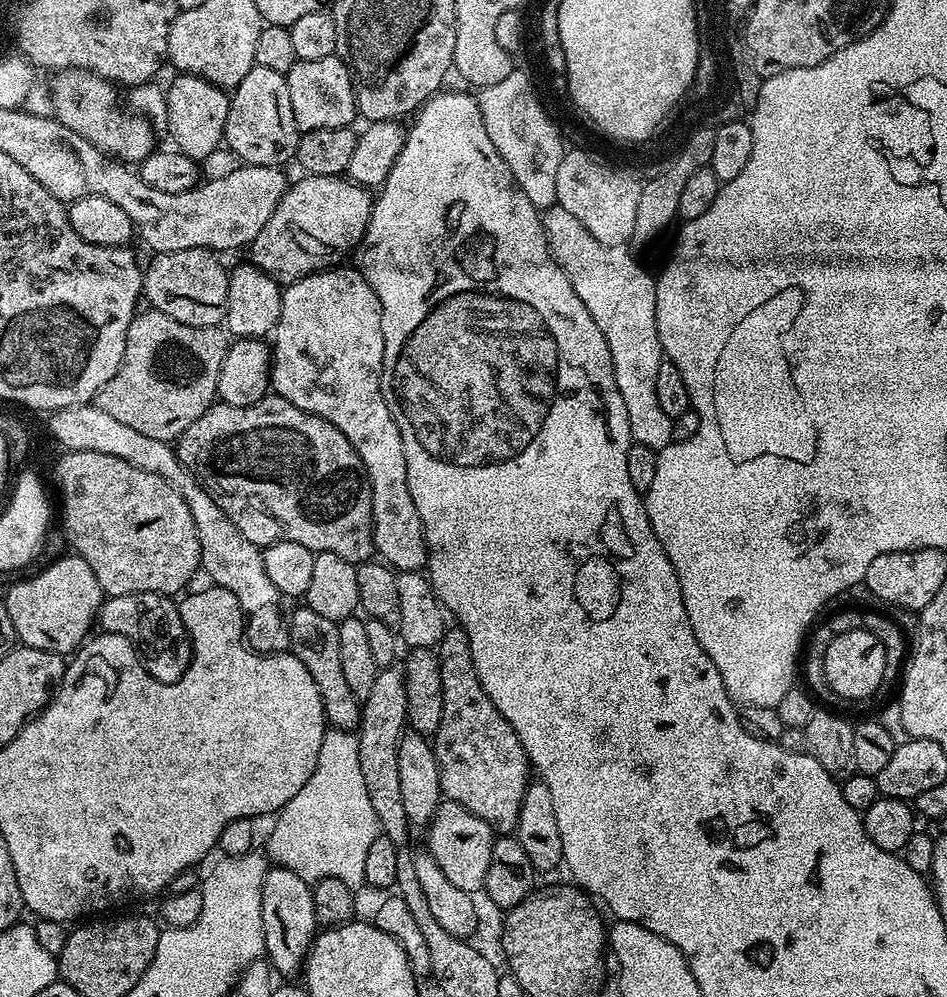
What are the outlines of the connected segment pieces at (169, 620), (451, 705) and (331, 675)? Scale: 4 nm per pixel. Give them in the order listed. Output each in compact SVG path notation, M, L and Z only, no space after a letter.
M153 592L109 596L100 605L98 624L103 631L122 634L133 645L139 646L146 657L148 673L158 682L178 682L192 664L192 639L188 637L177 601L172 596Z
M452 626L445 631L438 655L442 670L442 722L438 722L434 747L440 767L440 791L447 799L466 806L497 833L511 833L530 783L526 750L518 734L514 734L514 726L506 722L486 690L482 690L463 628Z
M300 606L300 608L294 609L293 612L289 611L286 619L288 622L288 647L291 655L296 656L298 662L302 662L302 666L306 666L306 670L310 670L310 678L314 678L314 686L318 686L318 694L322 698L325 721L333 728L355 729L360 723L362 701L354 698L354 694L350 690L350 685L346 683L346 678L342 671L342 661L338 651L337 621L322 618L322 614L314 614L314 610L310 610L306 606Z

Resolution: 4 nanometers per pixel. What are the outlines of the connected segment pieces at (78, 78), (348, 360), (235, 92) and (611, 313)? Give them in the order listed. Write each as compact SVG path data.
M67 68L64 72L55 73L51 79L51 111L70 130L82 134L82 138L86 138L96 148L109 154L114 153L116 159L125 162L135 161L139 148L149 147L147 144L151 142L154 133L152 124L143 115L128 110L123 112L116 105L117 89L111 80L103 80L101 76L84 72L80 68Z
M333 266L325 268L323 272L312 272L308 276L303 276L301 280L287 285L282 292L282 310L276 323L274 339L270 344L270 355L272 358L272 371L270 373L270 388L275 395L286 398L286 402L294 402L298 410L314 414L342 430L354 446L358 458L362 458L364 469L368 475L368 481L372 484L372 542L379 559L393 569L402 572L419 572L427 565L428 547L424 537L424 524L418 518L418 510L414 506L414 498L410 498L408 489L408 479L406 478L406 454L402 446L402 434L390 414L390 406L386 406L386 398L382 394L382 370L384 369L384 343L382 342L382 306L378 294L374 294L372 287L366 282L366 278L360 273L360 269L355 266Z
M254 66L238 86L231 89L224 127L223 143L245 165L280 168L296 154L300 129L294 122L294 106L290 106L290 90L285 73Z
M558 206L543 209L544 233L548 235L548 248L556 265L570 278L570 286L574 286L574 294L582 298L582 306L590 310L590 318L598 322L598 330L602 330L602 338L606 338L606 346L610 346L610 358L614 366L614 382L618 382L618 390L622 394L622 402L626 402L626 414L630 418L630 434L635 443L650 446L657 450L673 443L672 419L658 406L658 397L654 395L654 378L658 378L658 366L665 363L662 342L658 338L658 322L656 321L656 285L653 273L648 273L629 250L622 244L603 244L590 234L590 230L580 227L578 218L570 214L570 210L562 210Z

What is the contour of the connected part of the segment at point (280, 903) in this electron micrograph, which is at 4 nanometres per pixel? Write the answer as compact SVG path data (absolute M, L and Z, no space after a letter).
M279 866L269 867L268 873L266 874L266 878L262 882L262 930L264 931L264 950L266 953L266 960L269 965L277 973L281 972L281 977L284 978L292 978L292 976L301 971L302 965L305 960L308 959L308 950L312 946L313 939L318 931L318 925L316 923L316 915L314 914L314 898L312 897L312 884L309 881L303 880L302 878L298 878L298 874L294 874L294 870L286 870L285 868L281 868Z

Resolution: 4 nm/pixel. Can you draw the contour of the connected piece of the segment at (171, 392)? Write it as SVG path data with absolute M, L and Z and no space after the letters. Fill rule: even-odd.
M137 311L133 316L126 330L126 350L118 372L110 378L110 382L106 382L106 386L102 386L94 403L116 421L138 430L138 434L146 434L146 438L176 442L187 428L194 426L194 422L206 414L208 408L217 403L218 374L222 370L230 340L219 327L195 328L170 318L170 314L147 311Z

